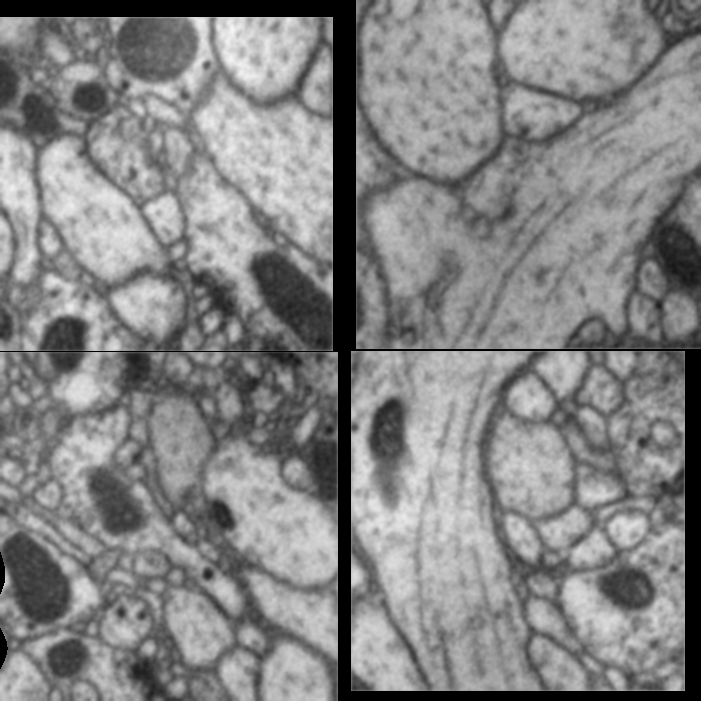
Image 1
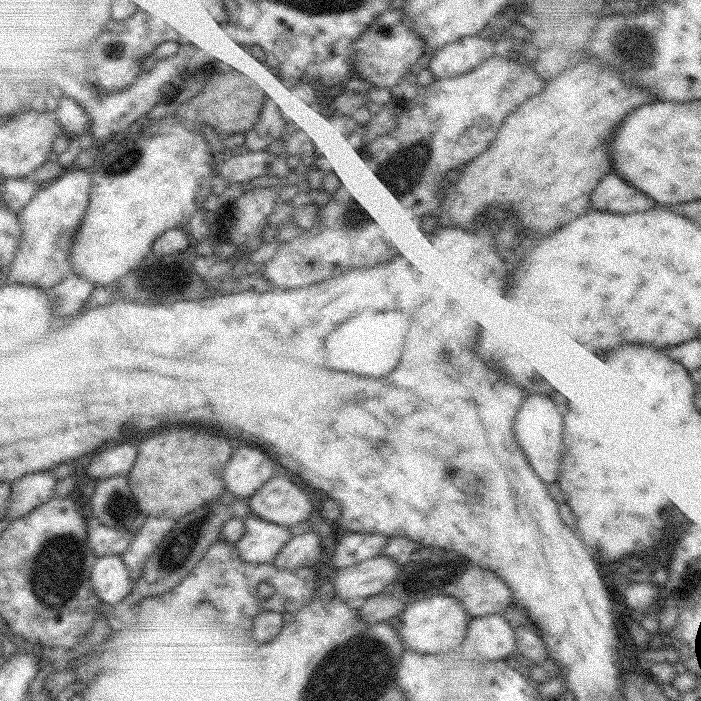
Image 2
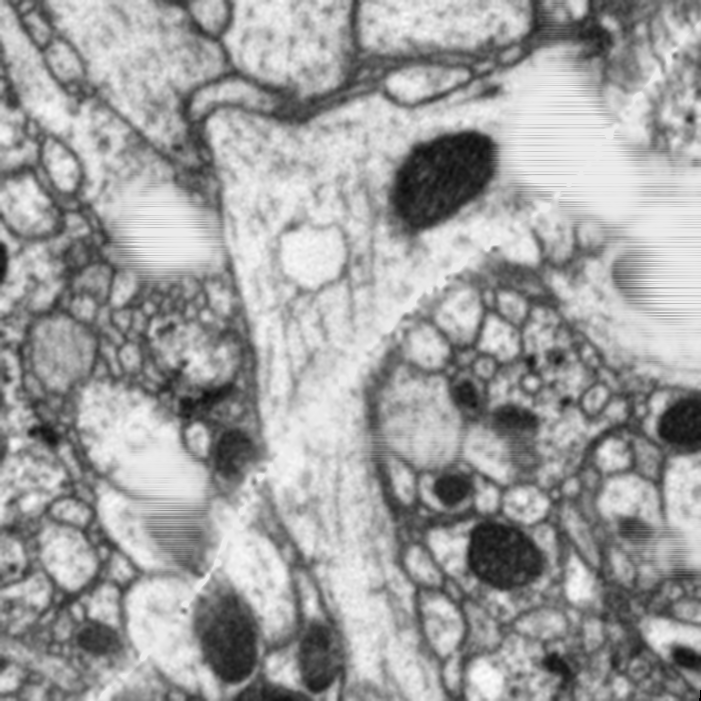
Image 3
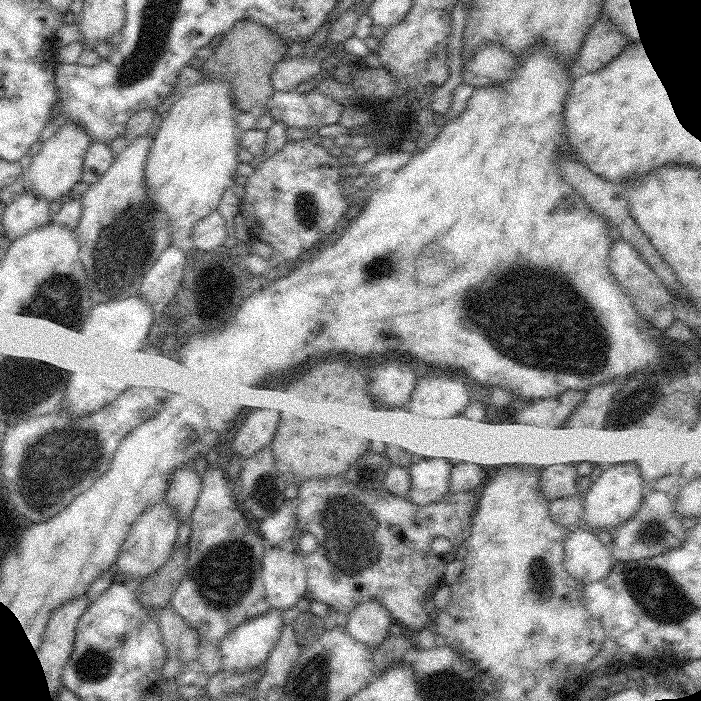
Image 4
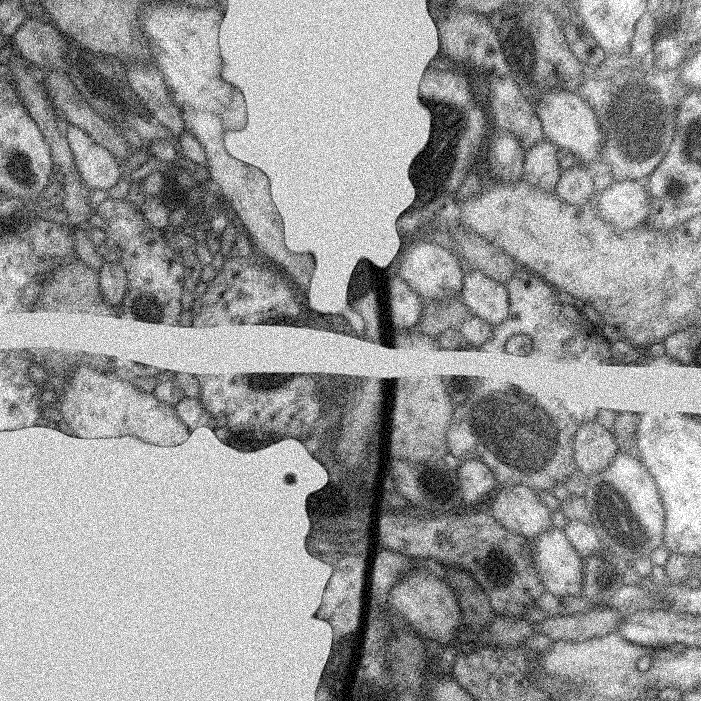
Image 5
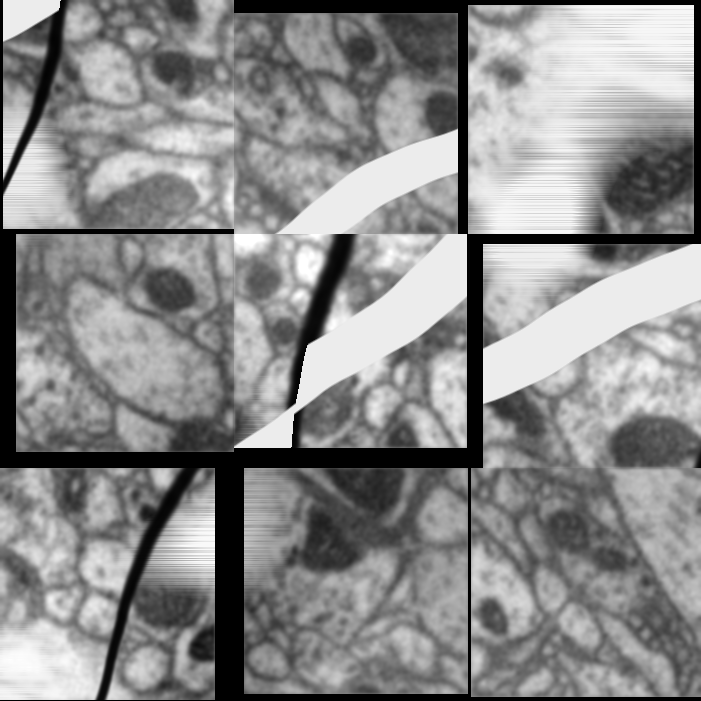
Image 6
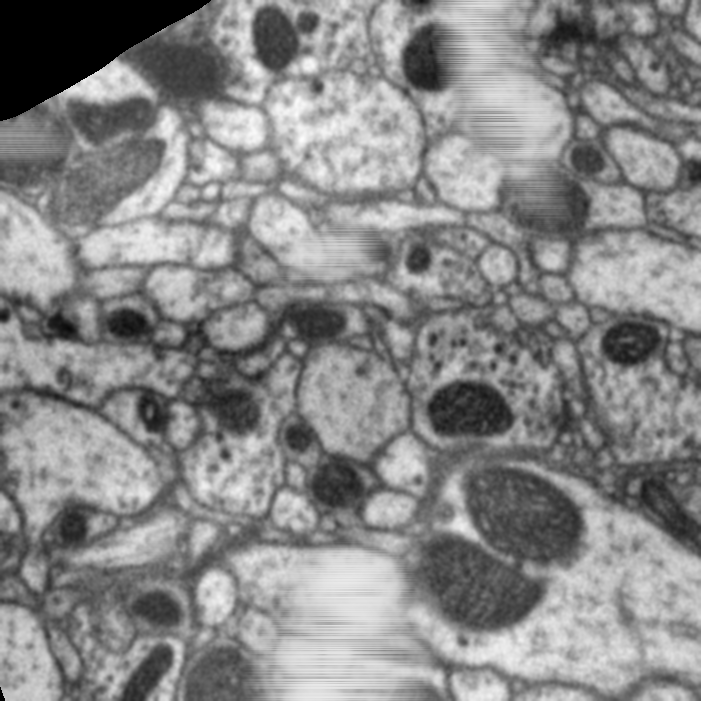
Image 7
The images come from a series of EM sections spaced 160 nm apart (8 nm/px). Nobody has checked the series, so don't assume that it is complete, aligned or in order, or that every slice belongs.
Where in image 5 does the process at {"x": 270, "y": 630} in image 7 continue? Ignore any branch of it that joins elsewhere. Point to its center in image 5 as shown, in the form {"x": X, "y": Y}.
{"x": 574, "y": 187}

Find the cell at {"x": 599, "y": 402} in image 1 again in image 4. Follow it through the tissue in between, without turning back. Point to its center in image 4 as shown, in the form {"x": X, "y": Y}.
{"x": 429, "y": 480}

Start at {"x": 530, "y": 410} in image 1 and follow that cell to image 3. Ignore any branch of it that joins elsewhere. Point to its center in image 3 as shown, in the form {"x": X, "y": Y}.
{"x": 425, "y": 348}

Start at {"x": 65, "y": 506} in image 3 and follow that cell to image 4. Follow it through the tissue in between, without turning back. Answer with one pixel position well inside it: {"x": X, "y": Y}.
{"x": 98, "y": 157}

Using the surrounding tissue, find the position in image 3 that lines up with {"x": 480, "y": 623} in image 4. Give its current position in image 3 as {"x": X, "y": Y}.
{"x": 644, "y": 348}

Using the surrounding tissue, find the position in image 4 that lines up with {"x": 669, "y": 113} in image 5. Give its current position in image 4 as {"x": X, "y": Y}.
{"x": 674, "y": 549}

